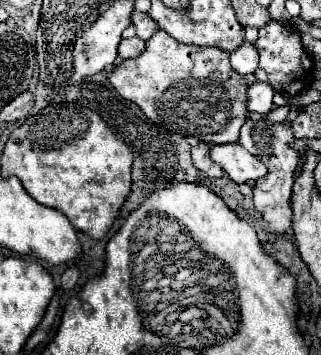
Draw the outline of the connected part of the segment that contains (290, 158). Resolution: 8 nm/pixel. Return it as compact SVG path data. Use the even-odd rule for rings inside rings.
M250 118L246 120L246 124L240 130L240 144L254 154L258 160L262 160L268 166L268 174L260 180L256 180L254 186L254 206L256 210L264 216L264 220L270 224L270 230L276 234L286 234L290 230L290 222L292 222L292 186L294 186L294 172L298 168L298 160L300 160L300 152L292 146L292 142L296 142L296 136L292 132L292 124L290 122L278 122L278 124L264 124L258 126L258 122L252 122Z

